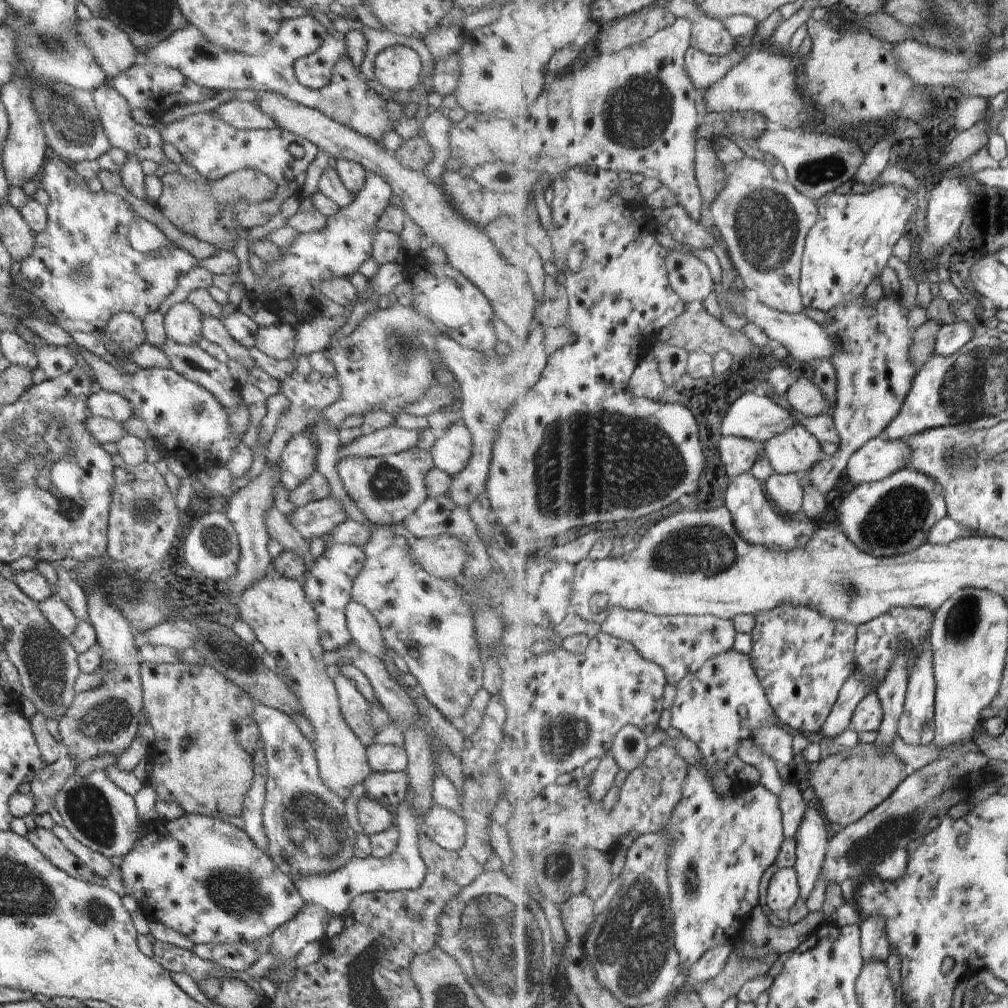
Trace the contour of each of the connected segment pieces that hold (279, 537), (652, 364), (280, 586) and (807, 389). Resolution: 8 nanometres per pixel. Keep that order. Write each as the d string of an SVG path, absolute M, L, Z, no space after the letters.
M275 507L268 508L264 516L266 516L264 524L266 524L266 530L268 530L271 540L278 542L284 551L292 552L300 558L303 558L304 554L308 554L309 544L288 524L286 517Z
M652 351L636 368L633 379L630 380L630 390L636 396L659 401L660 394L665 392L665 386L666 382L664 382L660 362Z
M272 567L262 580L238 596L237 606L240 619L252 628L256 639L275 658L277 668L282 670L279 676L286 688L298 698L304 716L314 727L316 741L313 747L322 782L334 794L338 792L342 800L348 800L354 786L366 780L372 768L366 762L365 747L348 728L340 712L335 685L326 675L317 613L306 599L303 588L296 580L284 578Z
M800 377L795 380L788 398L790 398L792 406L806 416L818 417L832 412L830 400L810 378Z

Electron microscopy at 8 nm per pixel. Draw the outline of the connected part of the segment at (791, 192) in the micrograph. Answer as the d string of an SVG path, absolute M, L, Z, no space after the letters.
M746 156L740 162L724 164L728 172L728 184L710 209L714 217L714 228L721 241L728 245L729 256L743 285L756 290L760 300L768 306L784 313L800 314L807 306L801 288L803 260L810 232L821 219L821 208L810 196L800 192L798 186L794 186L789 179L786 182L774 179L774 166L761 159Z

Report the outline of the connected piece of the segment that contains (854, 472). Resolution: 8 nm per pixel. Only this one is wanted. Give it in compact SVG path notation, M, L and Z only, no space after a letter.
M874 438L852 456L845 478L856 486L885 480L908 467L910 450L906 440Z

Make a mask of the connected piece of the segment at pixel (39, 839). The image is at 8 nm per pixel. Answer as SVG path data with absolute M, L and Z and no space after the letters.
M36 827L34 830L28 830L25 838L52 866L66 872L68 876L77 880L84 880L84 882L107 886L106 880L93 874L90 868L84 866L72 852L63 846L51 830Z

